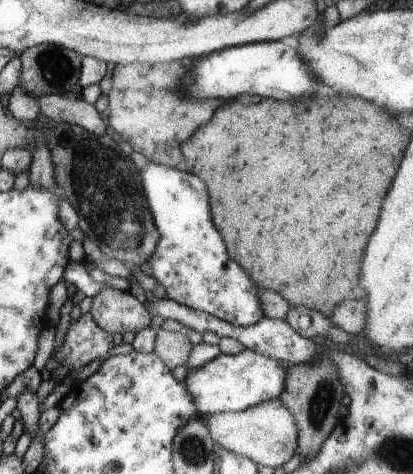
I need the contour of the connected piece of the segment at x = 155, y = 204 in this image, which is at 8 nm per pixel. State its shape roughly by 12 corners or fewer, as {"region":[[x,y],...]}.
{"region":[[150,162],[166,296],[234,326],[259,288],[214,228],[204,182]]}

